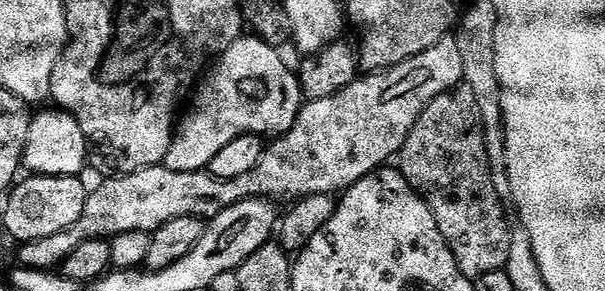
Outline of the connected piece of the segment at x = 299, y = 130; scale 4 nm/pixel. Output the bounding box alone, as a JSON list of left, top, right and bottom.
[17,34,464,271]

